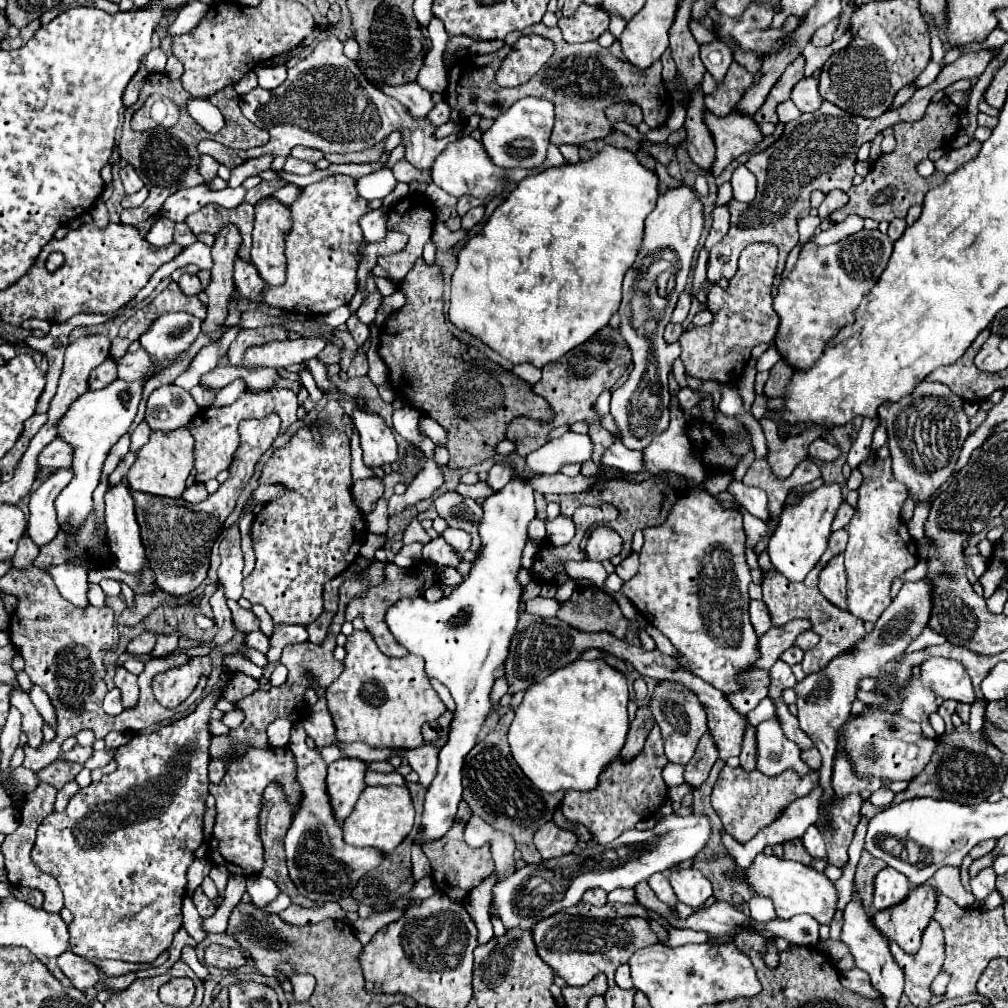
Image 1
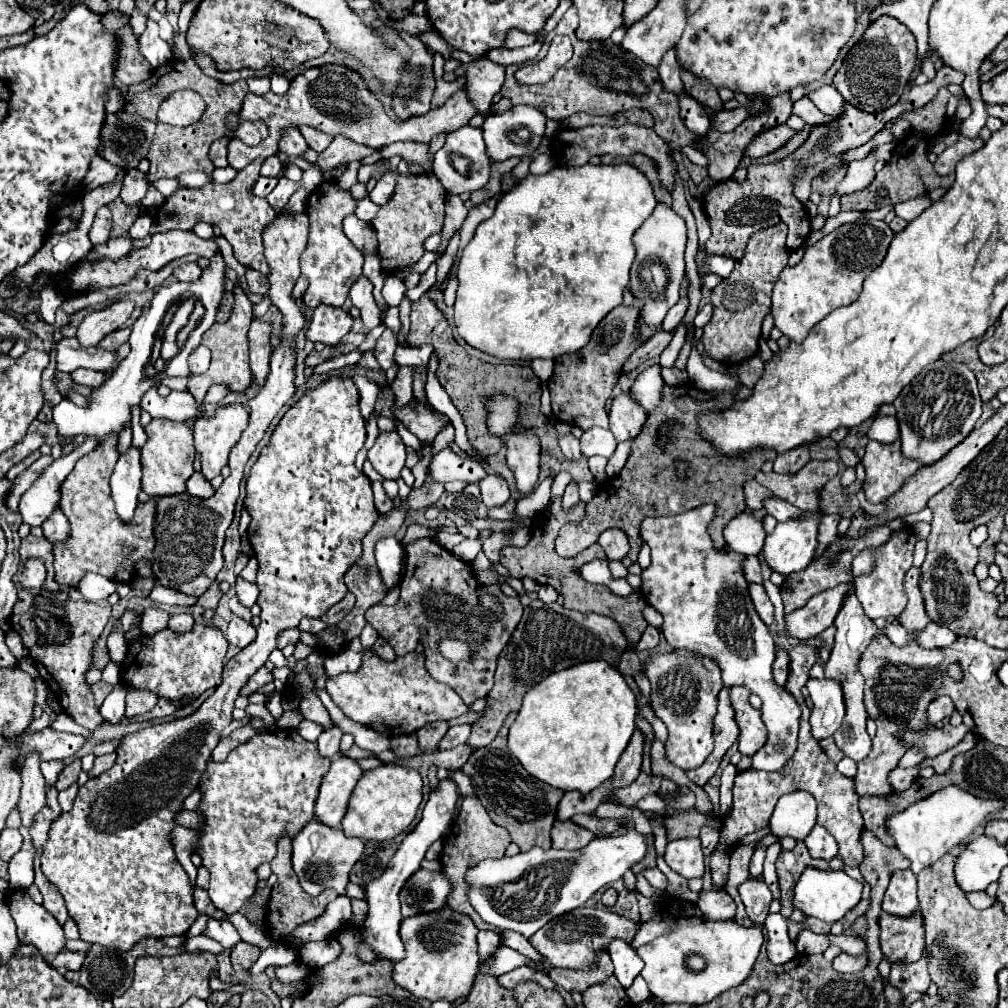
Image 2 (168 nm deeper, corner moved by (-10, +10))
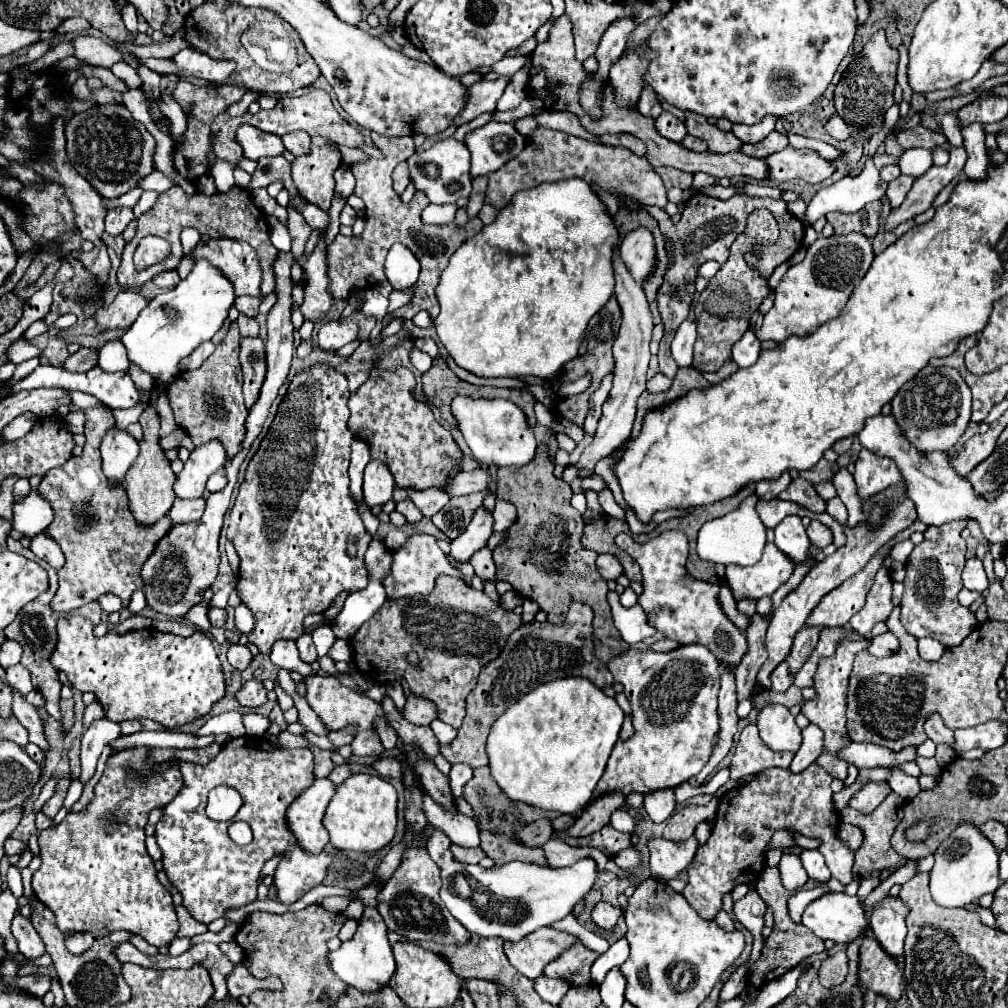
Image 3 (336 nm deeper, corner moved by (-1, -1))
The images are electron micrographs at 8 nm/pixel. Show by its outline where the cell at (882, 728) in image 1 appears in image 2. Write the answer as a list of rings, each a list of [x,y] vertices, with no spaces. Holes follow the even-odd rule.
[[[945,724],[943,728],[931,726],[925,732],[913,732],[913,730],[909,730],[903,736],[915,748],[921,748],[927,754],[927,758],[933,758],[933,756],[937,756],[937,754],[953,748],[955,744],[959,744],[965,738],[965,734],[969,734],[969,732],[971,730],[965,724],[961,724],[957,728],[953,728],[951,724]]]

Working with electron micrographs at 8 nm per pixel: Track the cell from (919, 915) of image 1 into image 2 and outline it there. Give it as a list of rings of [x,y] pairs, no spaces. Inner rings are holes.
[[[883,912],[879,918],[879,928],[879,942],[885,960],[891,964],[911,964],[921,958],[921,950],[925,948],[925,930],[919,912],[911,918],[897,918]]]

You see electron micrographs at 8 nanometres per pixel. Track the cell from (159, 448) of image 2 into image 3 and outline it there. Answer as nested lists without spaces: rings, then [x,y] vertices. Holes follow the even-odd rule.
[[[148,405],[148,409],[140,415],[140,425],[144,429],[144,437],[140,441],[140,455],[134,461],[134,465],[130,467],[130,471],[126,473],[124,489],[128,493],[130,511],[134,513],[134,517],[140,523],[150,525],[150,523],[158,521],[160,517],[164,517],[170,511],[170,507],[176,499],[174,489],[172,489],[172,485],[176,481],[176,475],[170,467],[166,451],[160,447],[160,419],[158,419],[158,413],[152,405]]]

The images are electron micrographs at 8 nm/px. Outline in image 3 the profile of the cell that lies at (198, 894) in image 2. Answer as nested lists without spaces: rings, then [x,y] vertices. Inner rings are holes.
[[[176,907],[176,915],[178,915],[178,921],[180,921],[180,931],[178,931],[178,937],[194,937],[194,935],[200,935],[200,933],[206,933],[208,927],[204,923],[198,923],[190,911],[186,907]]]

